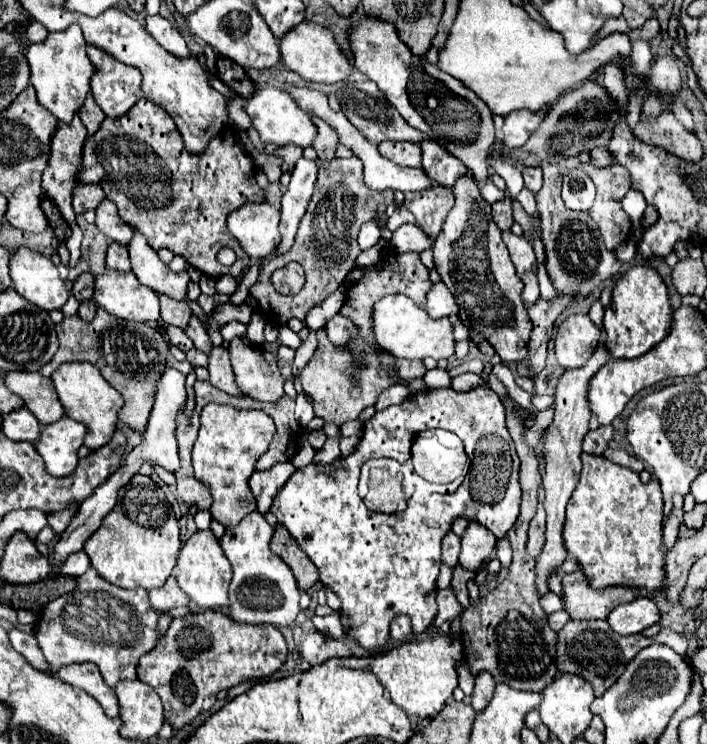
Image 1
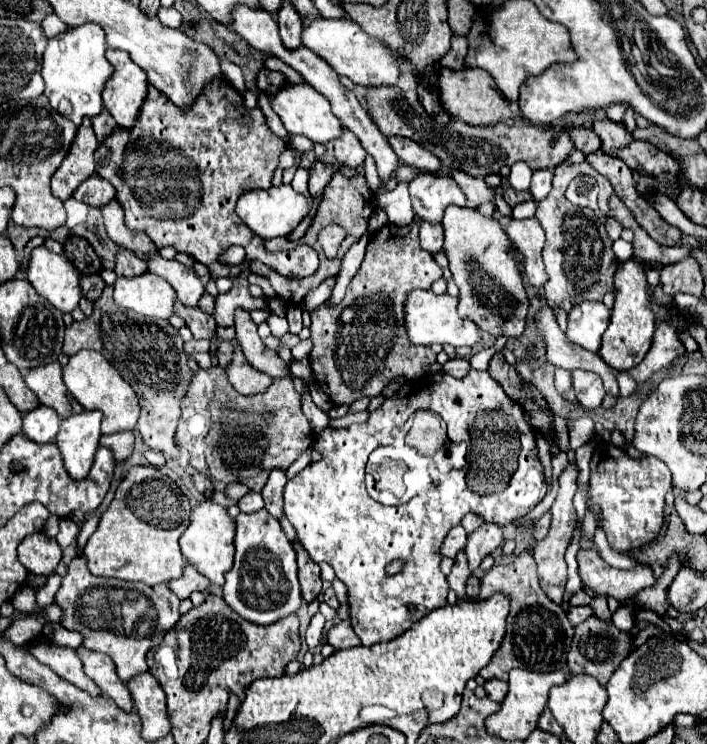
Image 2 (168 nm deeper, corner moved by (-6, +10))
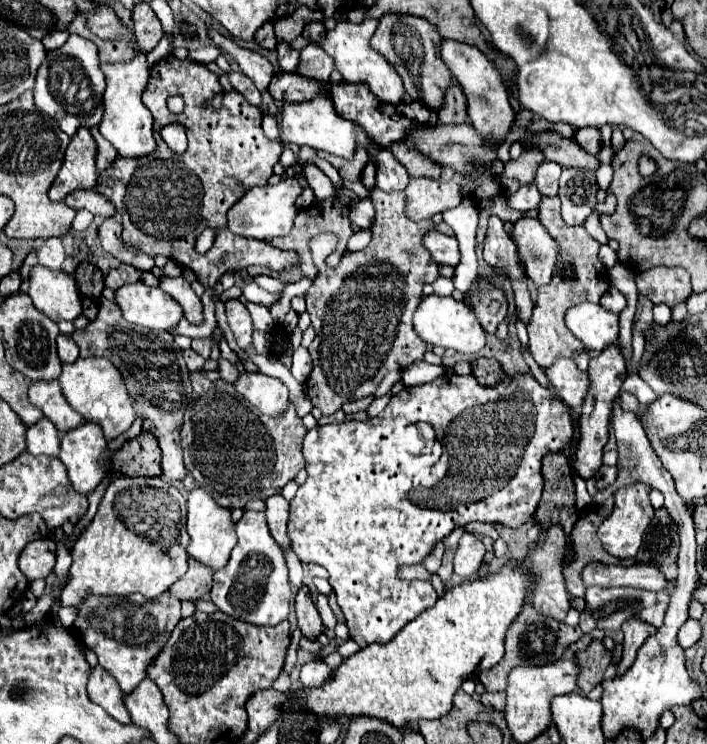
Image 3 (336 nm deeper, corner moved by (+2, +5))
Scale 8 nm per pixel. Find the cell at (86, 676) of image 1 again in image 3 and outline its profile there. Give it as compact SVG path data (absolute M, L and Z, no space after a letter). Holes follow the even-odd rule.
M101 665L91 669L87 689L89 689L89 699L101 705L113 719L117 719L119 723L131 723L129 711L125 709L125 703L123 703L125 695L119 689L119 683Z

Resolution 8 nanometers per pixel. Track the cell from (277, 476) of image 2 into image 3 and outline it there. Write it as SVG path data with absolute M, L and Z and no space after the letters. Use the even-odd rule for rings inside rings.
M269 497L267 499L267 525L271 529L273 539L279 543L279 547L285 551L291 547L291 541L287 537L287 521L289 521L289 503L281 497Z

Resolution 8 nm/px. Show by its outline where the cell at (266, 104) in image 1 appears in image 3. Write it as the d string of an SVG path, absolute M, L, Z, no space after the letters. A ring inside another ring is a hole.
M317 97L305 103L287 103L281 111L281 139L287 143L295 143L295 145L309 145L315 151L321 149L347 161L353 159L357 151L355 125L349 123L347 119L341 119L333 111L333 103L325 97Z

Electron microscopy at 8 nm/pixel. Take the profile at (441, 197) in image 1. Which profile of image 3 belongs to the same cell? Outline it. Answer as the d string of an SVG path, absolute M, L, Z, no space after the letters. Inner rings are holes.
M411 179L405 189L405 195L405 215L413 221L431 219L433 215L453 209L461 203L459 185L455 181Z

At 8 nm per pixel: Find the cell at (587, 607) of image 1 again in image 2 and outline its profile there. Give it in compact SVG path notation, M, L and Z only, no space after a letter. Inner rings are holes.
M579 550L579 576L583 586L593 590L597 596L625 600L635 596L639 590L653 586L655 576L649 566L639 564L633 570L617 570L601 560L601 556L591 550Z

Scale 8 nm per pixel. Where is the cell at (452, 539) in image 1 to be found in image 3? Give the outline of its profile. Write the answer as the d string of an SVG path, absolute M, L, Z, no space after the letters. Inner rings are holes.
M437 543L435 549L423 559L423 565L425 565L425 569L427 569L429 573L435 573L435 571L439 569L439 565L441 565L441 557L443 557L443 551L445 551L443 543Z

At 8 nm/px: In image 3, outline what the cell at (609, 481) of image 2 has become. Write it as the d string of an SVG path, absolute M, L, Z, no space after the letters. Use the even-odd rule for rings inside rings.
M635 483L635 485L629 485L625 489L619 489L615 493L615 509L597 529L597 537L603 543L603 549L607 553L611 553L613 557L625 559L625 557L637 555L637 551L643 543L643 533L649 527L653 513L655 513L651 503L649 503L649 491L651 491L651 487L645 487L643 483Z

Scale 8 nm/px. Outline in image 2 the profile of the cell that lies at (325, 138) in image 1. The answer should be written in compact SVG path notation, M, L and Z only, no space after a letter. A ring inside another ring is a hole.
M343 128L343 134L339 138L335 138L333 142L327 142L325 148L327 148L327 152L331 152L339 162L343 162L349 168L357 168L359 164L363 164L363 160L367 156L367 152L361 146L361 142L357 140L357 136L347 128Z

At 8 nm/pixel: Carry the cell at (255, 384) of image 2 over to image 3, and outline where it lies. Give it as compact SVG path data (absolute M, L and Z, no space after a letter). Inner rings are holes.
M243 371L239 375L239 381L235 383L235 389L251 403L255 405L263 415L269 417L281 417L287 411L287 387L281 379L263 375L263 373L247 373Z

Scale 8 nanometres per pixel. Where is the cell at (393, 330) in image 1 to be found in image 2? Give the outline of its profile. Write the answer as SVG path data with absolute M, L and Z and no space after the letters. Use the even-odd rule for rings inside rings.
M411 290L407 294L405 306L405 330L411 344L431 346L431 344L451 344L451 346L473 346L479 340L479 328L469 320L457 314L457 298L449 296L447 292L437 296L431 290Z

